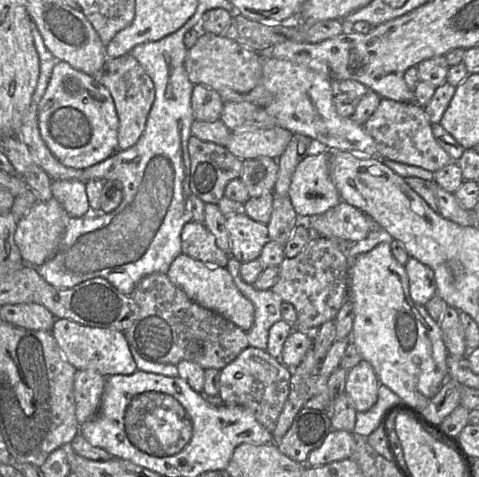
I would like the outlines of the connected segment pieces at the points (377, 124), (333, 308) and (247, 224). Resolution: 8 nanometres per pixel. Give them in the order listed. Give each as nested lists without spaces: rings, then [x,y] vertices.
[[[382,98],[374,113],[367,119],[364,128],[374,139],[377,156],[380,158],[420,167],[434,173],[449,164],[452,159],[436,141],[431,125],[423,107],[417,103]]]
[[[312,236],[294,258],[284,258],[279,265],[279,277],[271,291],[282,302],[293,305],[297,323],[293,329],[313,333],[327,321],[334,320],[348,297],[347,259],[344,248],[336,241]]]
[[[244,212],[226,218],[230,254],[240,263],[258,259],[264,245],[270,240],[267,225],[256,222]]]

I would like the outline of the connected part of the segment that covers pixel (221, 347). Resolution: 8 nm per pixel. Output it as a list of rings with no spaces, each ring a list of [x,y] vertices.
[[[152,273],[144,276],[130,296],[140,311],[134,323],[123,333],[129,346],[149,362],[177,365],[180,361],[186,360],[198,364],[205,370],[210,368],[221,370],[249,346],[246,332],[222,315],[189,299],[169,280],[167,274]]]

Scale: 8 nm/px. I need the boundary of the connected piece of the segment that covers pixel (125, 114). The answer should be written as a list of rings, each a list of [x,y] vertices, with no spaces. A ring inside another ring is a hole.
[[[131,54],[107,58],[99,82],[110,92],[119,118],[118,150],[126,150],[141,137],[151,110],[155,89],[152,80]]]

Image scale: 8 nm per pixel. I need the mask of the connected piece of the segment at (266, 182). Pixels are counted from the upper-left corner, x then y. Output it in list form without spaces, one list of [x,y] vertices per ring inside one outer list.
[[[269,157],[243,160],[239,179],[245,186],[250,198],[273,193],[277,180],[277,160]]]

